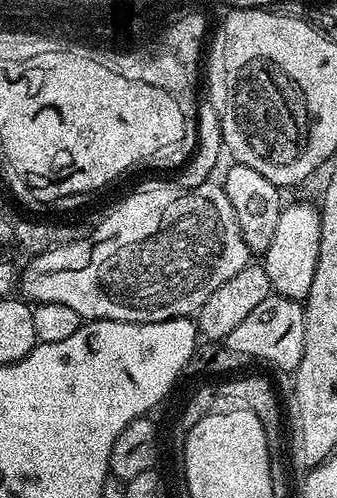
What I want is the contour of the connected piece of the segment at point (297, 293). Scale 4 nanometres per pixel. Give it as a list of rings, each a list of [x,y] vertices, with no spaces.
[[[290,204],[284,207],[281,218],[277,218],[277,230],[269,250],[262,253],[261,263],[265,274],[269,274],[272,293],[276,296],[306,301],[309,286],[313,286],[313,274],[317,270],[317,254],[321,246],[321,218],[319,208],[311,204]]]

